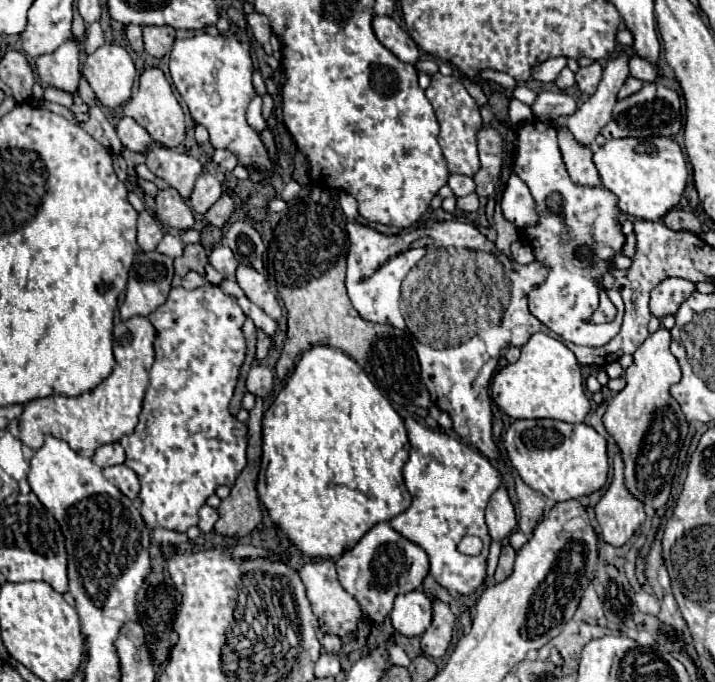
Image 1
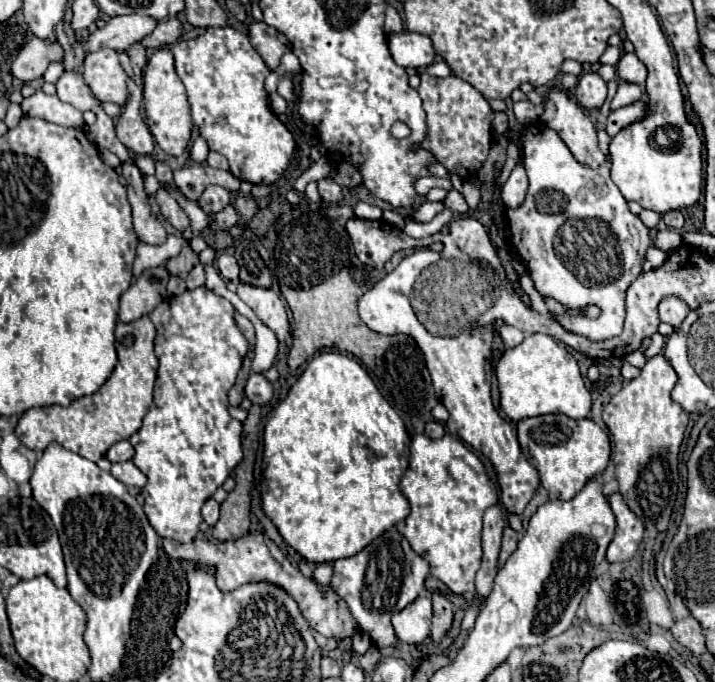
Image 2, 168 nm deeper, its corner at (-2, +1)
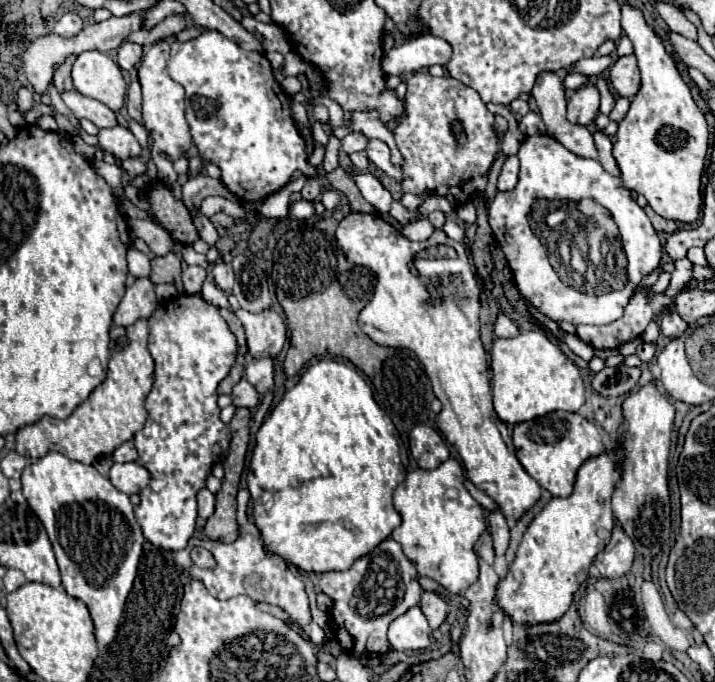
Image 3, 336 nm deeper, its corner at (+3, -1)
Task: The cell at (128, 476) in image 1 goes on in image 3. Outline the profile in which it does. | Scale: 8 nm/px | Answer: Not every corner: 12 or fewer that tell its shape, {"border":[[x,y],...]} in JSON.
{"border":[[138,462],[114,464],[110,482],[124,494],[136,494],[150,482]]}

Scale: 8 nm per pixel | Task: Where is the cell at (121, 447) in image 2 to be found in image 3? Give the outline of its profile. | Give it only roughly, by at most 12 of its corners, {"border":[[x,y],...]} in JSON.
{"border":[[124,442],[114,450],[114,462],[138,458],[134,442]]}

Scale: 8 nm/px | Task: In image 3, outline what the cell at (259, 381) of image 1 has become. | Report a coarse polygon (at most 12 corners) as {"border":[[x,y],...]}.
{"border":[[242,378],[232,388],[232,404],[256,408],[260,394]]}

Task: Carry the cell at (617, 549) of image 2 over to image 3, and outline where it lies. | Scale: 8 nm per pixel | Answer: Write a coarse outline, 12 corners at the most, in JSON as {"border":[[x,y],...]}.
{"border":[[616,526],[596,556],[602,578],[630,570],[634,544]]}

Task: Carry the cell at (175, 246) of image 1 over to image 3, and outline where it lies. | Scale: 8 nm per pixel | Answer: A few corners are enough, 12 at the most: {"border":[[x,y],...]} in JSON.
{"border":[[128,248],[128,270],[134,278],[150,274],[144,252]]}

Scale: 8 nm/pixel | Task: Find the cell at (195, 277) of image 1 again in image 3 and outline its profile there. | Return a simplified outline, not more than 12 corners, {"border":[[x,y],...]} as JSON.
{"border":[[202,266],[182,272],[186,294],[196,294],[208,272]]}

